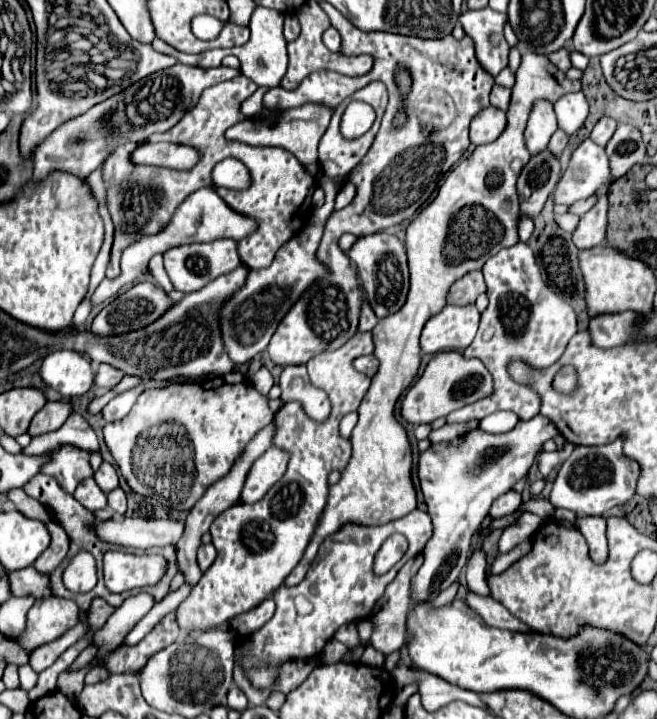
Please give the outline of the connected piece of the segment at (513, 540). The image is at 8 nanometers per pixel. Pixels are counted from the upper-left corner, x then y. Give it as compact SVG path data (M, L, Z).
M524 513L520 517L518 523L514 523L512 527L504 529L500 541L498 541L498 553L508 553L510 549L514 549L514 545L522 543L522 541L528 541L540 527L540 519L536 515L530 515L530 513Z

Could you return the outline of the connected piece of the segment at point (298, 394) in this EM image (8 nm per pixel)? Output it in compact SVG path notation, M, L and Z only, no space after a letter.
M306 365L284 367L280 375L280 389L282 389L280 399L284 403L298 401L310 419L322 423L326 421L326 417L330 417L330 399L322 389L310 383Z

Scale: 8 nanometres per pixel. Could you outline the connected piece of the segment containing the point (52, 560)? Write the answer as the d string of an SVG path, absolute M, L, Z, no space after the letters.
M56 521L48 523L48 531L52 535L52 543L42 553L42 557L38 557L38 561L34 561L34 567L40 573L52 573L64 561L64 557L68 553L68 547L70 547L70 539L66 537L66 531Z

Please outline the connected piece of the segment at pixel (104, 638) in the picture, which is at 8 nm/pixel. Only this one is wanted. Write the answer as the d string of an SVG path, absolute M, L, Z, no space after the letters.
M138 593L128 597L116 611L114 615L108 617L104 629L100 629L92 643L100 647L98 655L104 655L106 651L118 647L122 643L122 637L154 607L154 599L150 593Z

